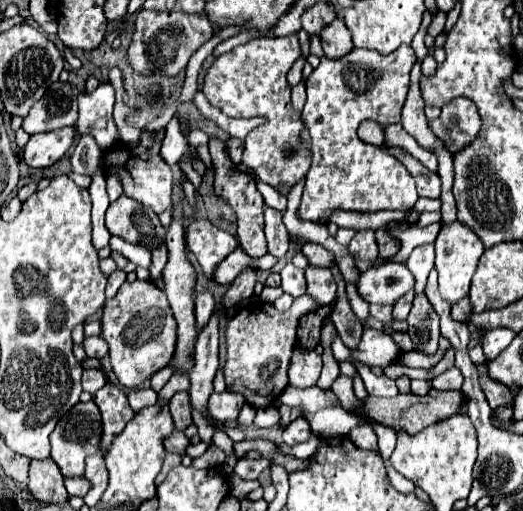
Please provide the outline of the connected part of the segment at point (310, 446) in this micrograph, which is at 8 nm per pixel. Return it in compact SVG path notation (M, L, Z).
M314 435L314 439L312 441L306 441L306 443L300 443L300 445L296 445L296 447L288 447L288 445L280 445L280 451L282 453L288 453L288 455L294 455L294 457L298 457L298 459L306 459L310 453L314 453L316 449L316 443L318 443L318 437Z

